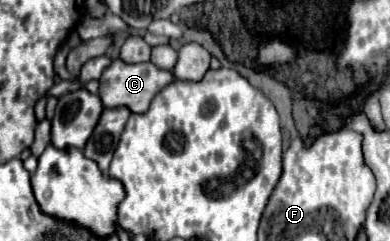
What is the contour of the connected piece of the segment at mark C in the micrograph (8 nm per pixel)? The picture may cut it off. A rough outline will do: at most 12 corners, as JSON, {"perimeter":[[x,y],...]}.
{"perimeter":[[115,58],[99,80],[107,108],[145,112],[175,76]]}

